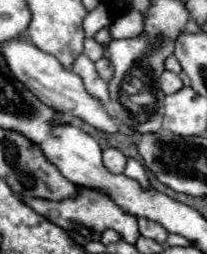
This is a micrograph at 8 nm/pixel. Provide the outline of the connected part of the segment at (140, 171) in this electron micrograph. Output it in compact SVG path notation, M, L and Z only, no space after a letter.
M128 158L128 162L126 162L126 170L124 170L124 176L136 180L136 182L142 186L142 190L152 190L152 184L150 184L150 180L148 180L148 172L146 172L144 164L138 162L136 158Z

